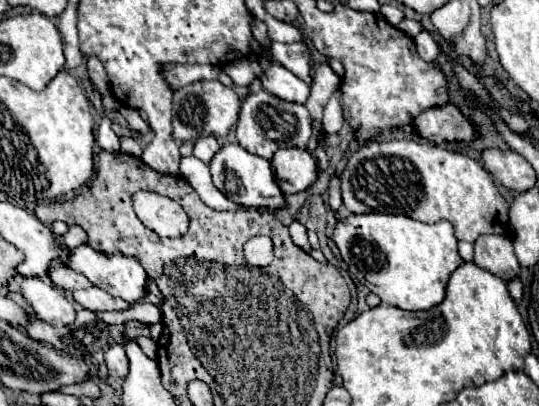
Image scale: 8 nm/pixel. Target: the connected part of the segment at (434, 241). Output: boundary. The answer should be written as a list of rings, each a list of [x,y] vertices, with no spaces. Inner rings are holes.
[[[349,214],[333,230],[349,274],[365,284],[381,302],[401,310],[429,310],[445,298],[449,274],[463,262],[457,254],[457,238],[447,220],[425,224],[399,214]]]

